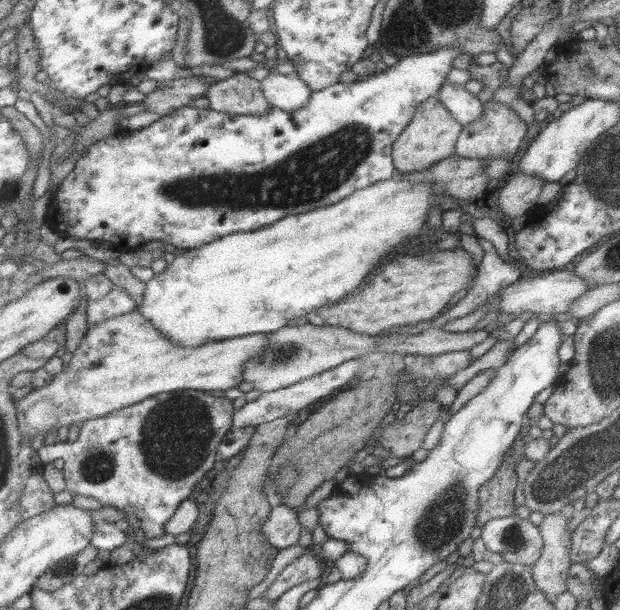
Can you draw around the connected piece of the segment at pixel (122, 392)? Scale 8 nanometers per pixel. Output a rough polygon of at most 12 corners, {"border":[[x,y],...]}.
{"border":[[137,311],[91,324],[16,401],[47,435],[163,393],[225,391],[269,334],[181,347]]}

